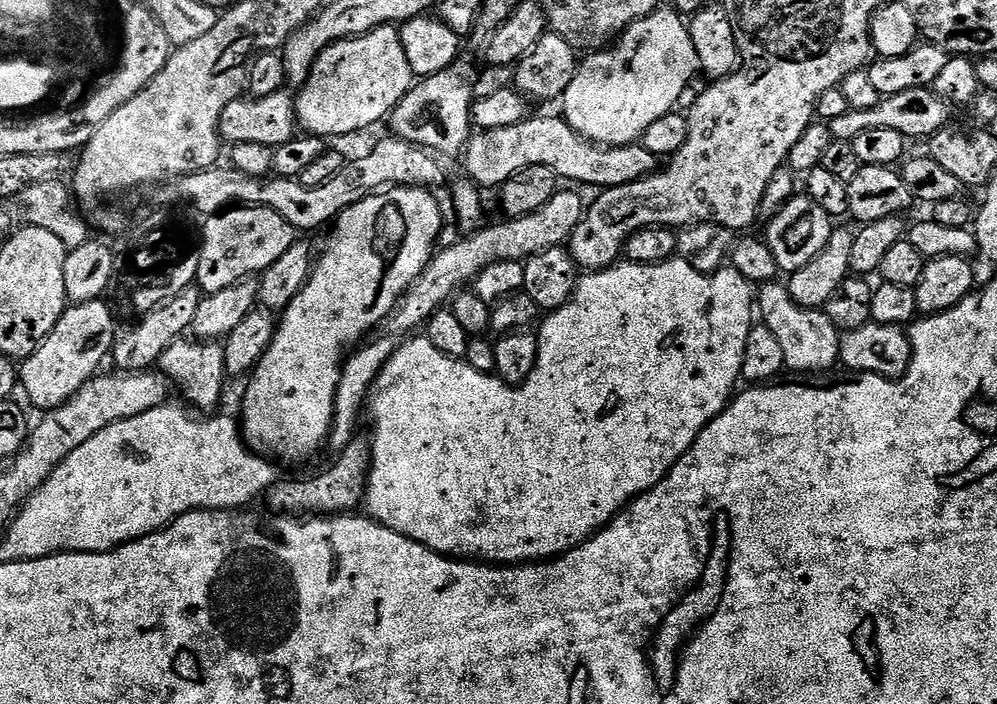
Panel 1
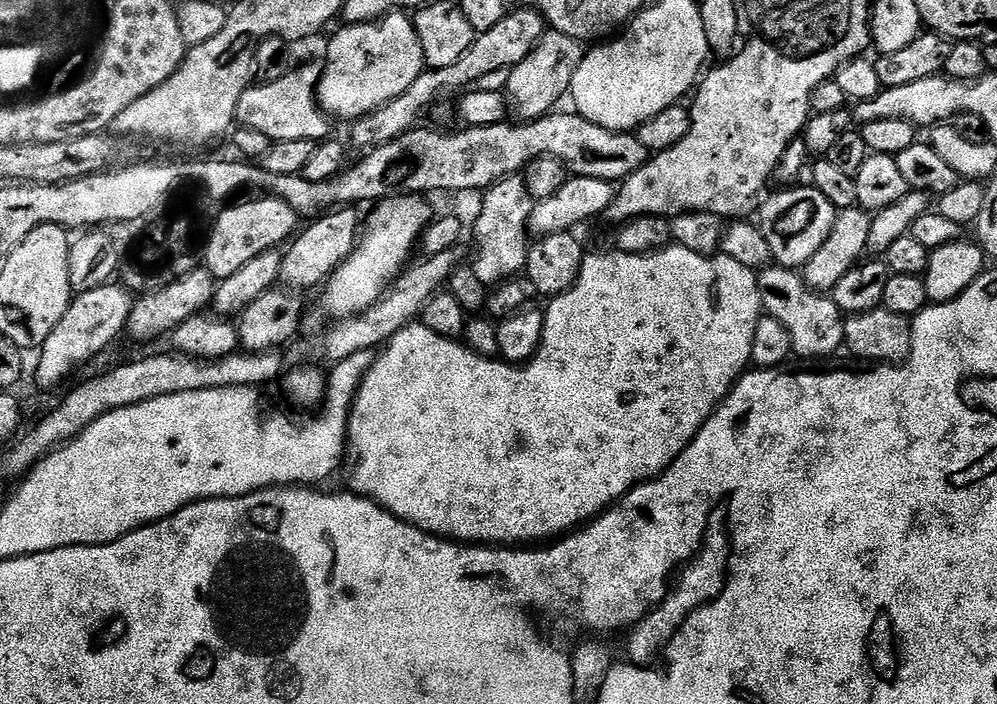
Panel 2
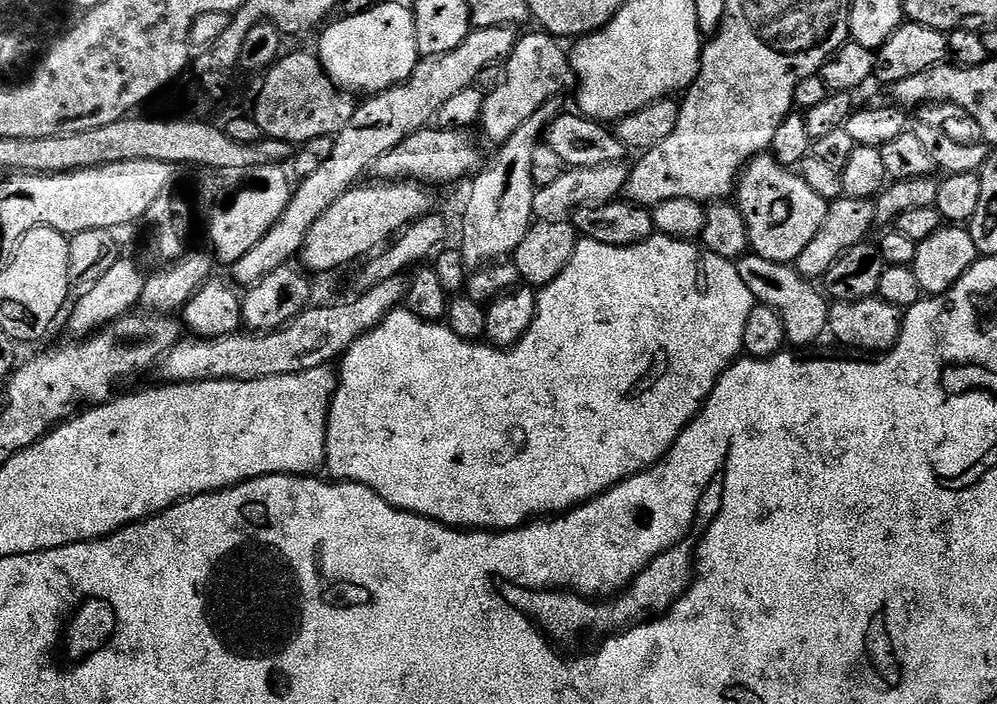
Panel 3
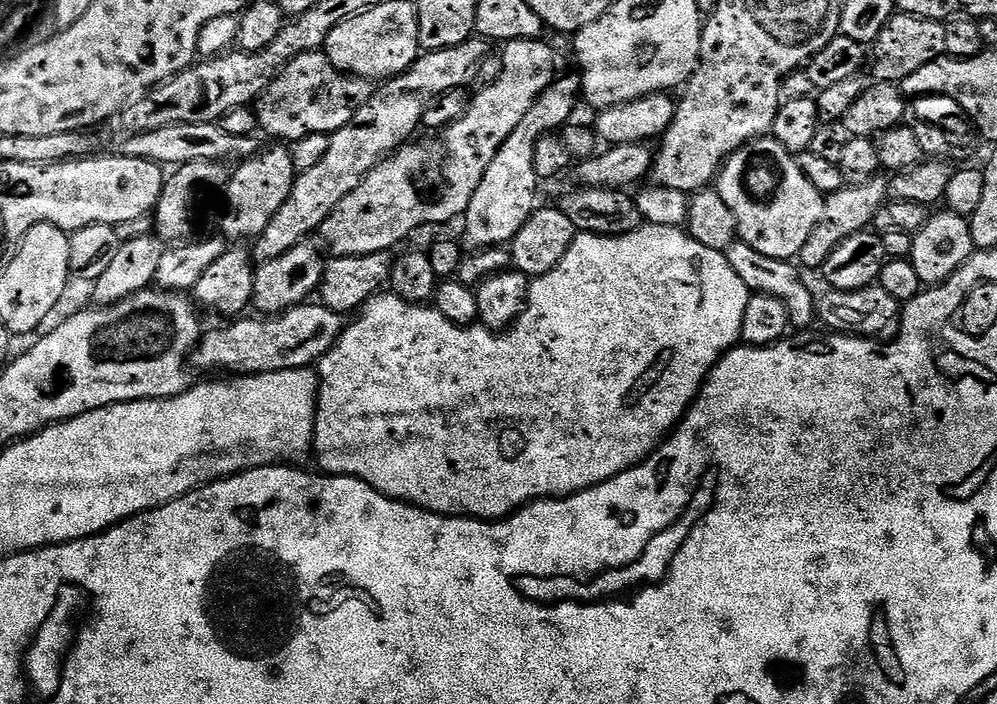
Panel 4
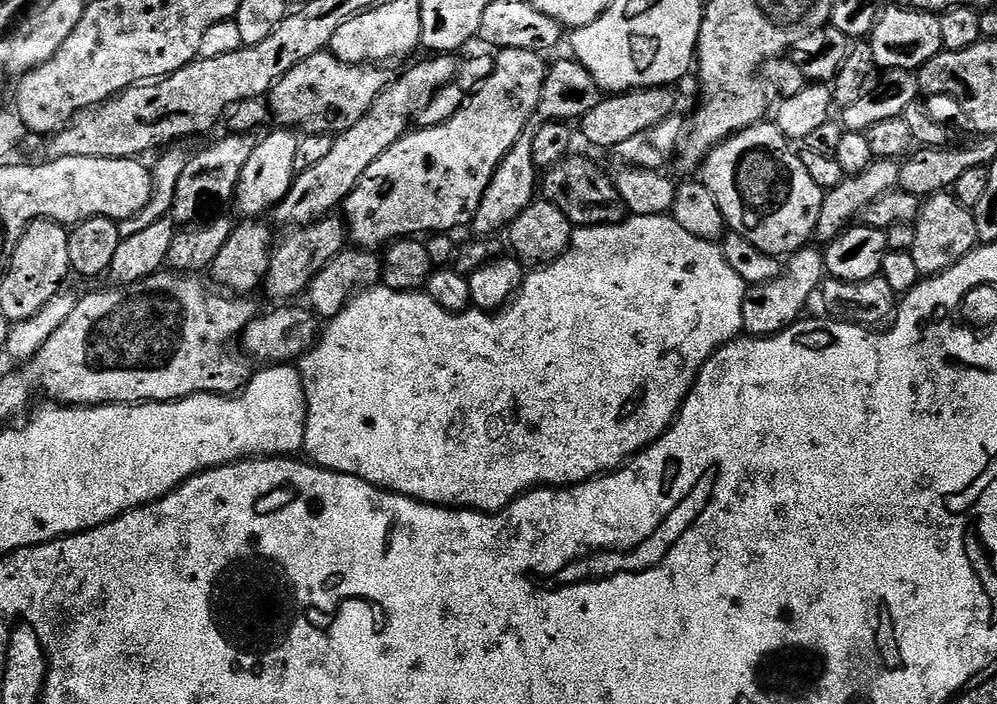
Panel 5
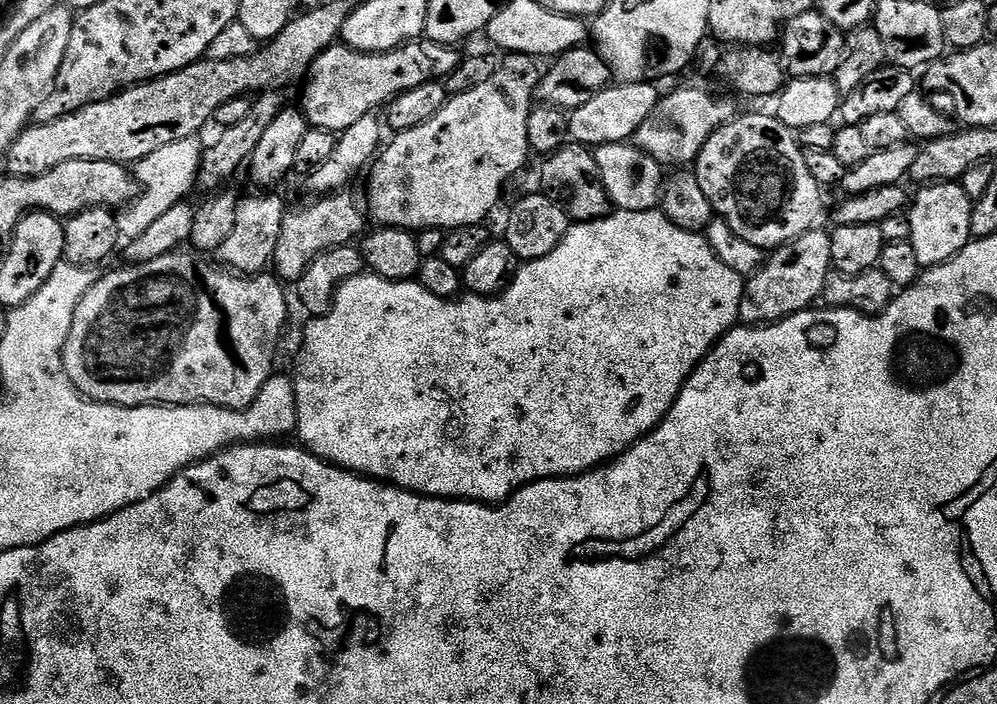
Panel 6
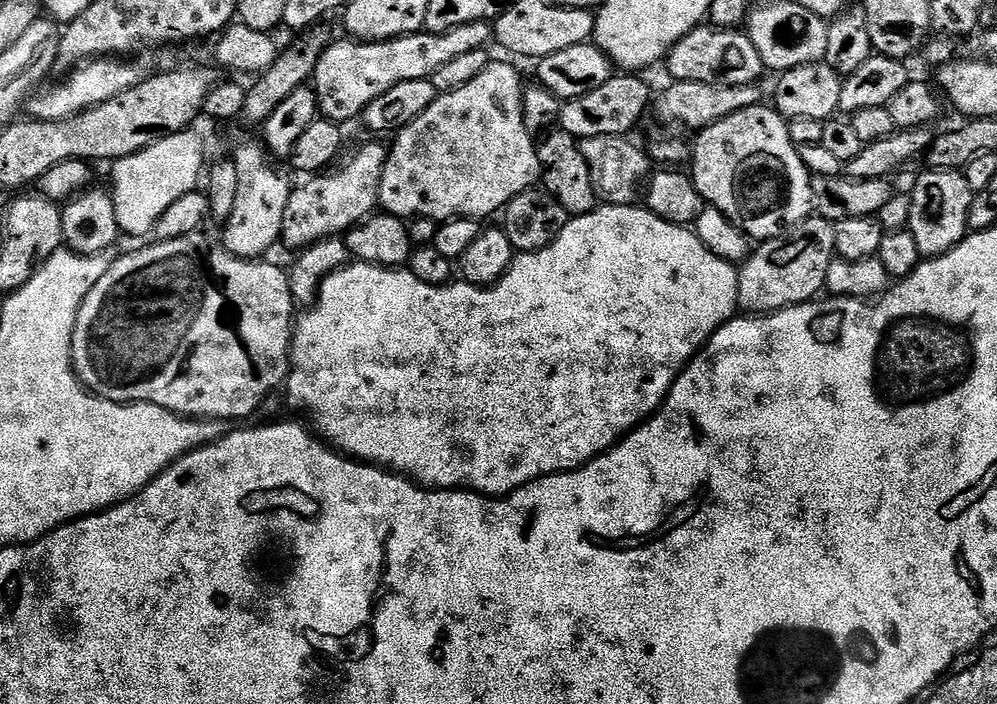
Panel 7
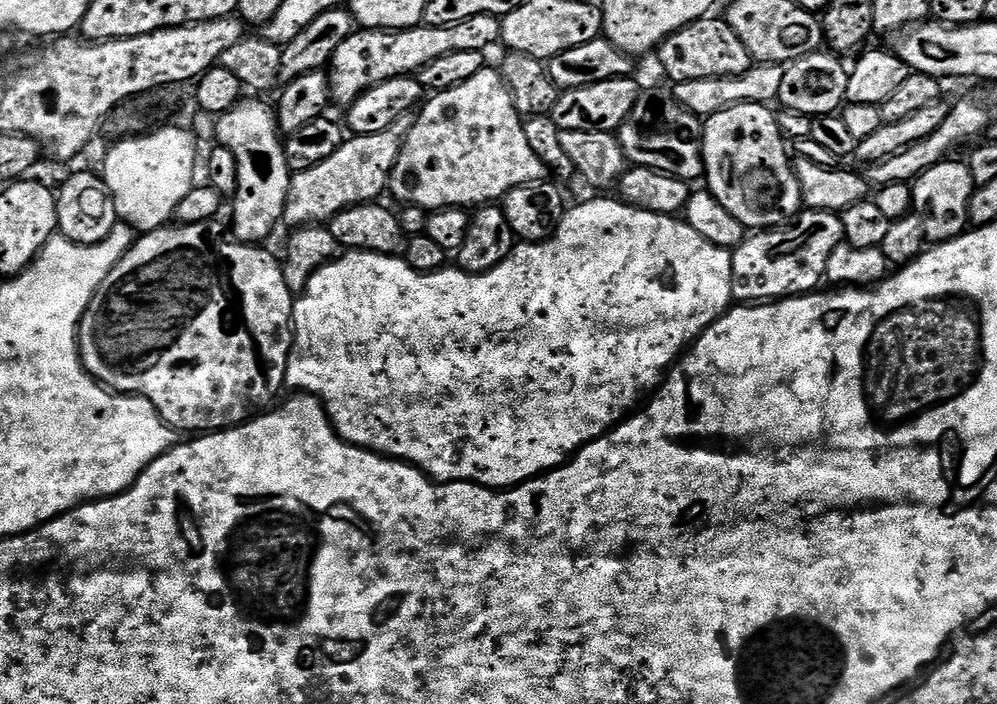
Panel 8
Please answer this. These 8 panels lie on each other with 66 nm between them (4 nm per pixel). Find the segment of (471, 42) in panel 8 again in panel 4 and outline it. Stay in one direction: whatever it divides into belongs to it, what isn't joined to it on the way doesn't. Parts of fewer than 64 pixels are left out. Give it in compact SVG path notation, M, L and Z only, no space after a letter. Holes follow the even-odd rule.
M324 51L307 52L291 60L255 101L256 123L265 137L273 136L276 142L295 142L310 134L326 136L352 123L373 91L373 81L339 72Z

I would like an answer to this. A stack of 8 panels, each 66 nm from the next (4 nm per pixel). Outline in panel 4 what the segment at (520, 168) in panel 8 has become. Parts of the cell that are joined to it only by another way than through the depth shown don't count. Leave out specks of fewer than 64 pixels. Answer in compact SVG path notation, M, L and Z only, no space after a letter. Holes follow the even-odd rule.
M547 39L509 40L499 53L502 60L502 74L498 80L479 89L468 105L466 114L458 122L454 122L439 133L440 140L428 140L425 144L409 142L403 148L397 148L391 156L377 164L366 178L326 218L320 227L319 235L324 236L333 257L361 256L362 254L378 254L392 252L395 244L400 244L411 232L419 228L428 228L431 224L448 224L452 219L463 217L470 206L470 198L474 198L474 190L478 190L478 182L486 174L490 162L494 162L494 154L506 142L510 134L526 118L530 106L538 102L538 98L552 85L558 75L556 69L556 52L547 44Z

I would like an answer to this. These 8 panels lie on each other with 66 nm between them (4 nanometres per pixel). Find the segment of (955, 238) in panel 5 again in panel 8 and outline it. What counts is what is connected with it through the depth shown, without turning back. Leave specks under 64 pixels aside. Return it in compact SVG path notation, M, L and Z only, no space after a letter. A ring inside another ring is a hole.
M945 158L941 164L930 166L912 184L912 207L914 214L922 218L922 226L926 229L926 238L932 244L945 244L963 232L969 231L968 207L970 198L977 189L977 184L970 174L967 163L963 159Z

